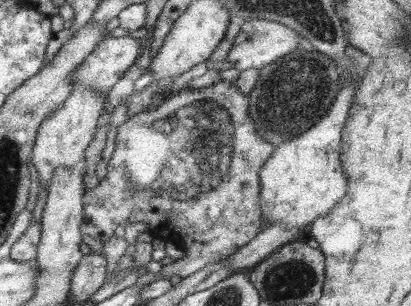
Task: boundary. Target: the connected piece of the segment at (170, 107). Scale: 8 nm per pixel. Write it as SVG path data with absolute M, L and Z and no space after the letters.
M225 80L218 81L213 85L204 88L190 88L179 90L174 93L174 96L168 96L162 99L163 104L157 106L154 110L142 111L133 117L128 118L118 128L116 135L116 148L107 164L107 174L99 179L99 183L92 189L87 190L83 196L83 224L82 231L86 236L100 240L100 242L108 242L109 238L113 238L116 226L122 224L124 227L132 222L144 222L147 224L147 231L155 237L163 239L165 242L172 242L180 249L183 249L186 254L183 258L170 261L165 261L161 270L161 278L169 280L172 276L180 276L182 279L191 274L198 273L205 266L211 265L213 262L220 262L223 258L231 256L238 252L240 248L246 246L250 241L264 228L264 220L261 208L259 207L260 181L259 174L265 160L270 158L274 146L266 143L262 137L256 132L255 122L248 114L248 105L250 98L247 93L244 93L233 82Z

